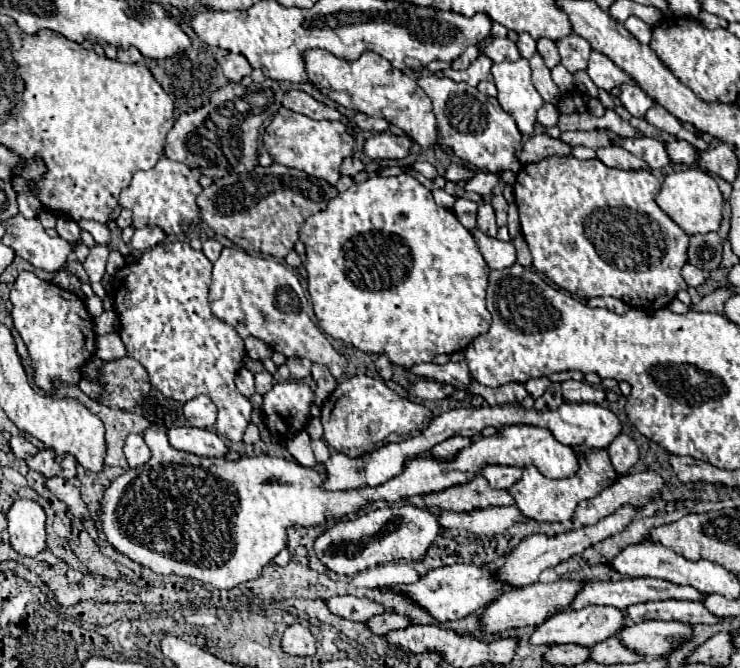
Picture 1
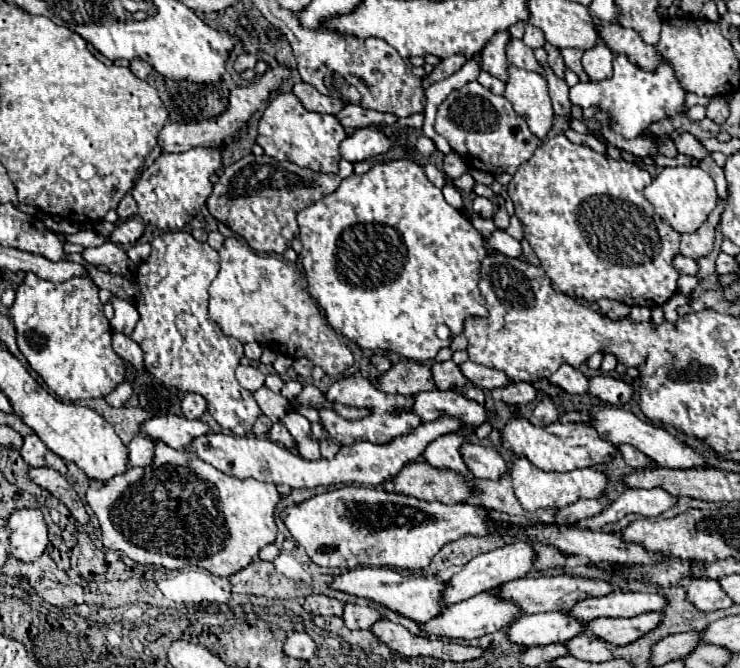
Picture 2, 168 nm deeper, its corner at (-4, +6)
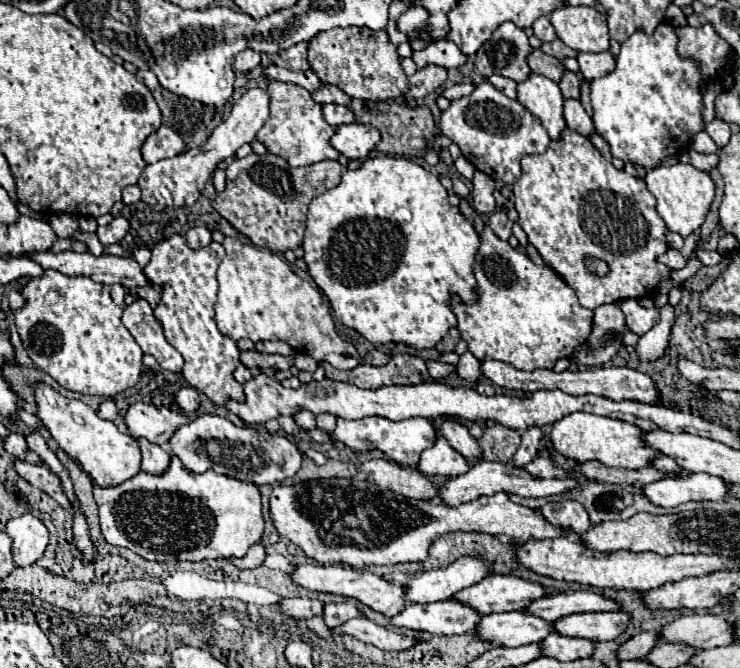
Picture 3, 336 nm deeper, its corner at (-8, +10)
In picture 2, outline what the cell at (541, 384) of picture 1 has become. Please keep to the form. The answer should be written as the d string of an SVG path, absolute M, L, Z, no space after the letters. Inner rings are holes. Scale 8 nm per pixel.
M563 364L555 374L549 376L549 380L569 394L587 392L587 378L577 368L571 368L569 364Z

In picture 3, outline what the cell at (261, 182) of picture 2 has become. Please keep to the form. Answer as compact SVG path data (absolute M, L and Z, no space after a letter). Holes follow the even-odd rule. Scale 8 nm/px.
M249 154L227 166L227 186L217 194L213 208L245 234L255 246L271 252L297 250L303 242L307 204L341 182L341 164L323 160L305 168L293 168L273 154Z

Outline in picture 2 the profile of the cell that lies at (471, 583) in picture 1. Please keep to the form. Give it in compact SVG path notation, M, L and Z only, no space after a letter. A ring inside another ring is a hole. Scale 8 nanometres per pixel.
M355 568L355 570L347 570L347 572L337 574L329 582L329 586L335 590L353 594L353 596L373 600L373 602L413 620L413 622L427 622L443 610L441 594L443 594L445 584L435 580L433 576L423 576L423 574L403 576L391 568Z

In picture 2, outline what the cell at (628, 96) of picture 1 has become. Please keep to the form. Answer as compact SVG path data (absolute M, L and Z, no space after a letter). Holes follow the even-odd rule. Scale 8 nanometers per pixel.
M615 54L613 76L601 82L579 82L571 88L571 102L575 106L599 108L599 112L609 116L611 130L629 140L641 136L653 122L683 114L685 90L681 88L667 60L661 60L659 66L653 72L649 72L633 64L625 54Z

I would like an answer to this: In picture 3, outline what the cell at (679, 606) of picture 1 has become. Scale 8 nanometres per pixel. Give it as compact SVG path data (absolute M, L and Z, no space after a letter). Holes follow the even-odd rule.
M579 590L579 592L559 592L543 600L535 600L535 604L527 608L527 612L547 622L555 622L563 616L581 614L581 612L615 612L615 610L579 610L579 608L621 608L621 604L591 590Z

